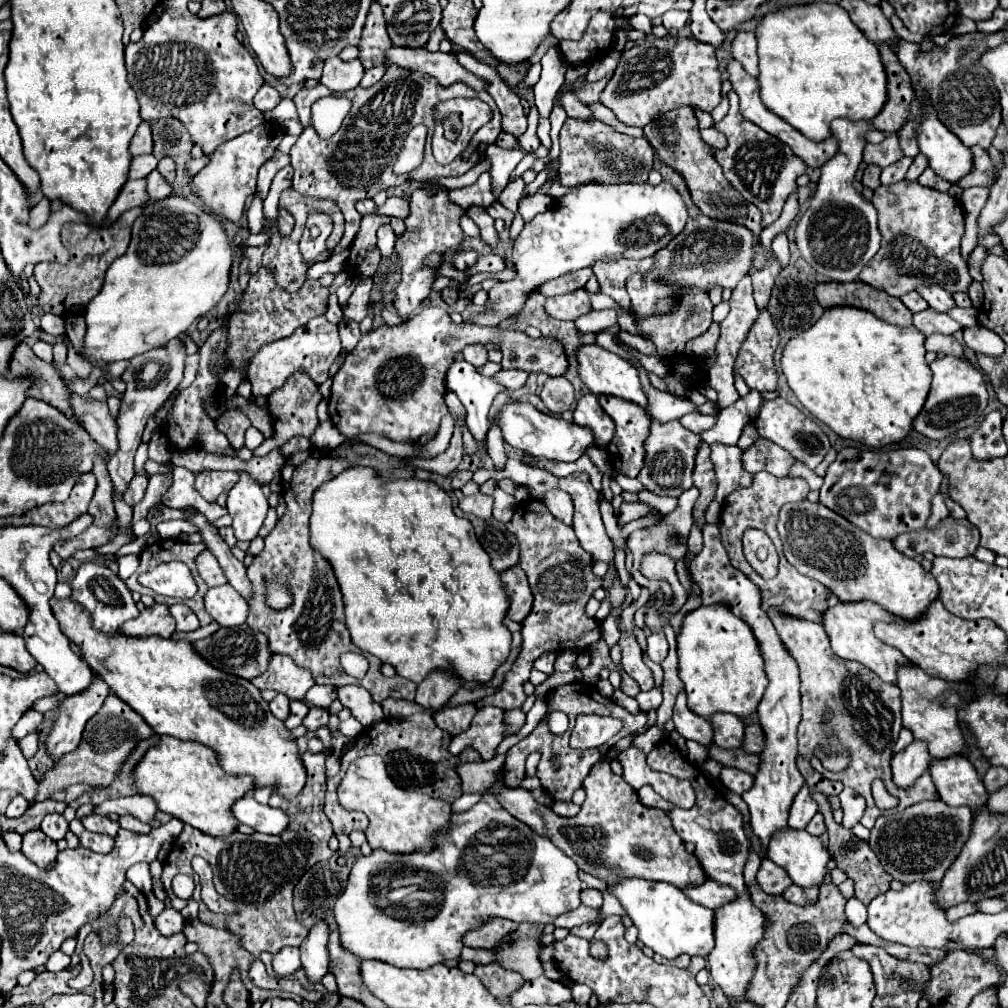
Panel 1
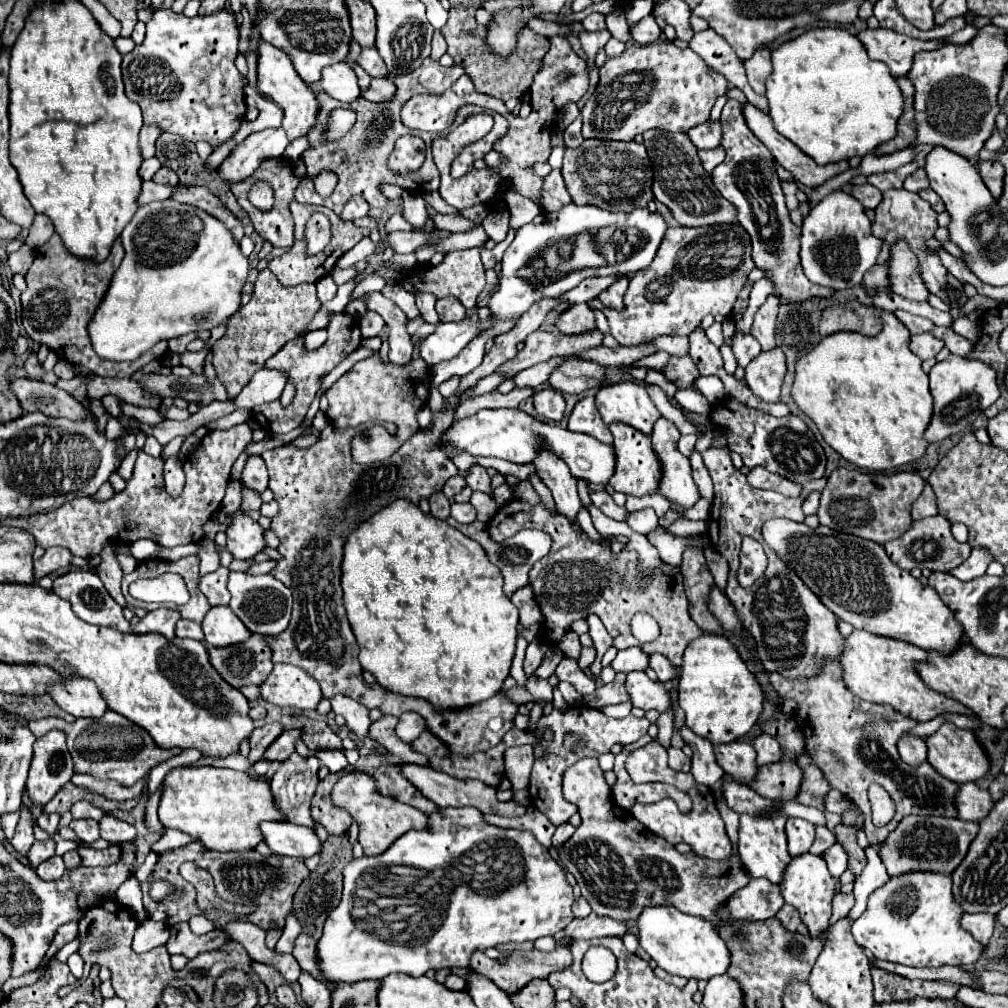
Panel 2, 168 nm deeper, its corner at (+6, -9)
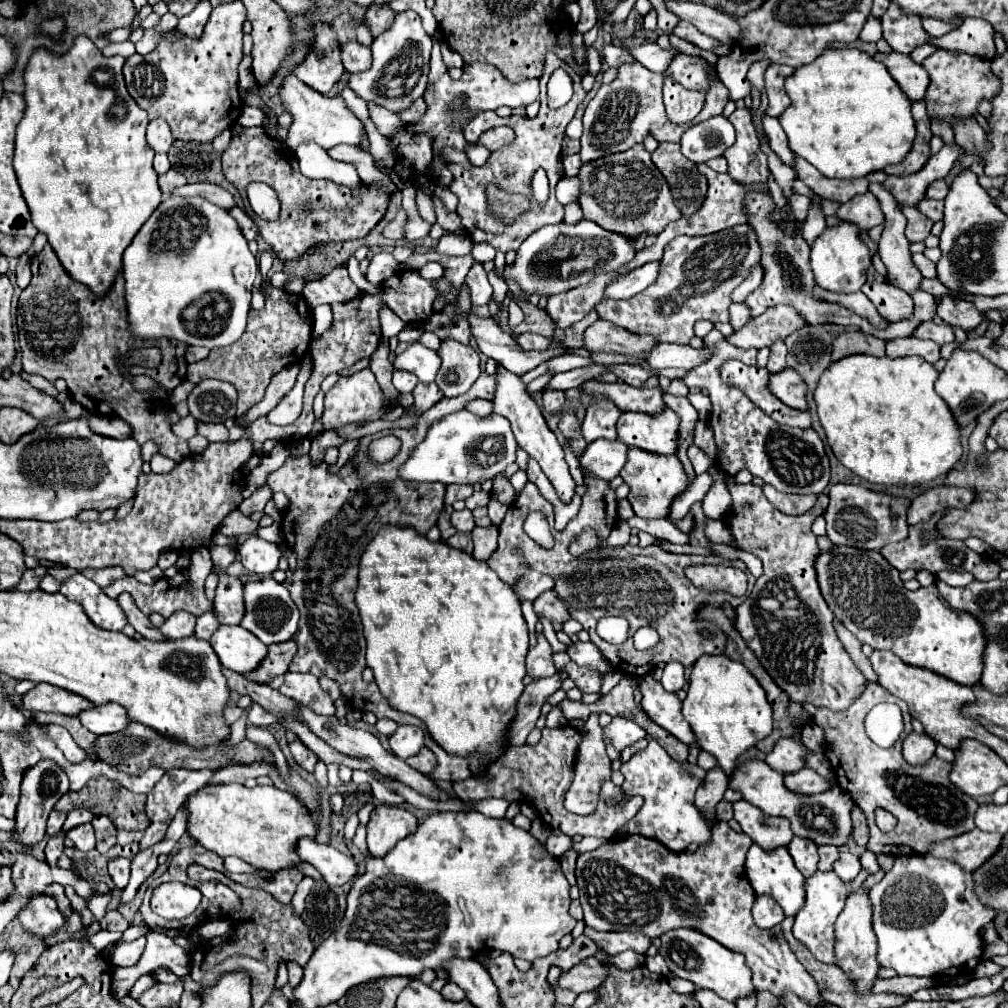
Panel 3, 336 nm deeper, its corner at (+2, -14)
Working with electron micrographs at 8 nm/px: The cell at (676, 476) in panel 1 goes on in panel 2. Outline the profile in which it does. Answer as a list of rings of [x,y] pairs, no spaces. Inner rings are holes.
[[[660,418],[654,424],[654,434],[650,434],[650,440],[662,466],[662,478],[656,494],[682,508],[692,508],[700,500],[700,494],[692,480],[690,460],[678,450],[678,428],[670,420]]]

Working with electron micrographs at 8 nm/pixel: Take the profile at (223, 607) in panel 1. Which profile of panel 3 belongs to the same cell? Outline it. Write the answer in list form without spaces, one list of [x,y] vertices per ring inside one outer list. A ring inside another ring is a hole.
[[[222,625],[212,635],[212,647],[226,669],[242,675],[254,671],[268,655],[268,647],[240,625]]]

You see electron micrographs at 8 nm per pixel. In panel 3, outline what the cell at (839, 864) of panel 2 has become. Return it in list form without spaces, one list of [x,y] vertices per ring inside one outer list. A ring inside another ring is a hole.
[[[840,853],[840,859],[834,863],[834,871],[846,881],[850,883],[858,873],[860,873],[862,865],[860,859],[854,853]]]

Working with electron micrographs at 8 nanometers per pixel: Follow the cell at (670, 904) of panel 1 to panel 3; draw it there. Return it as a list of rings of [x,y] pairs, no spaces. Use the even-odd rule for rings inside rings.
[[[674,929],[660,937],[662,947],[660,955],[666,959],[670,971],[676,977],[688,979],[696,985],[696,989],[710,989],[718,997],[726,1001],[738,1001],[742,997],[750,997],[756,989],[752,985],[750,967],[746,967],[746,959],[726,947],[722,947],[718,941],[702,935],[696,929]]]

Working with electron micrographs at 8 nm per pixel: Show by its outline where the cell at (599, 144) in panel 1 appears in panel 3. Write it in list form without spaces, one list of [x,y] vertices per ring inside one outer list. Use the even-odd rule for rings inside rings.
[[[634,145],[624,153],[586,163],[582,165],[578,177],[582,181],[580,207],[584,217],[598,223],[606,231],[626,235],[626,239],[636,241],[644,233],[658,235],[668,223],[682,217],[666,179],[662,175],[658,179],[658,169],[644,145]]]

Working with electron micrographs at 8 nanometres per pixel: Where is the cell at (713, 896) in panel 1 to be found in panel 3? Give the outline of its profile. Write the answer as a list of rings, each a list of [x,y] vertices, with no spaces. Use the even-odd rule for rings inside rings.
[[[768,895],[756,899],[756,903],[752,907],[752,915],[754,915],[754,923],[760,929],[770,929],[770,927],[782,923],[782,919],[784,919],[782,907],[778,907],[778,903]]]

